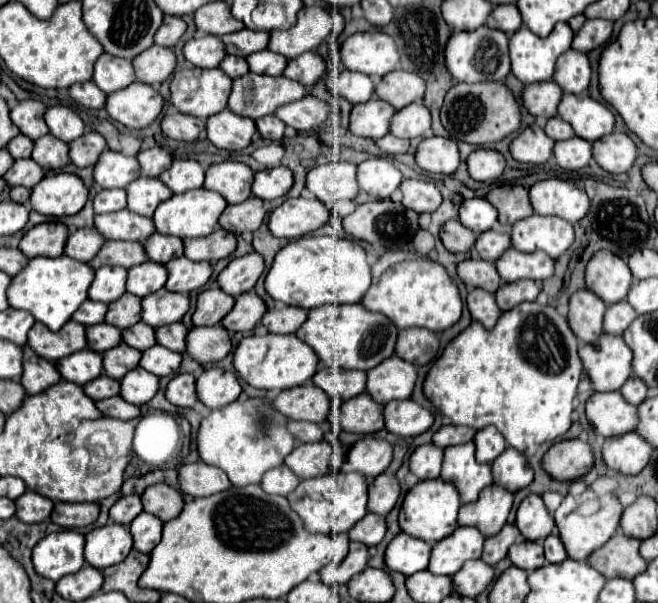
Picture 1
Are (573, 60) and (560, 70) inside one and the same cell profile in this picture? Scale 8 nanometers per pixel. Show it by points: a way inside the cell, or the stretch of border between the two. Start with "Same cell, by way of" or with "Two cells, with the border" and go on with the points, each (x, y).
Same cell, by way of (567, 67)

